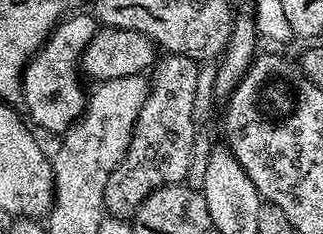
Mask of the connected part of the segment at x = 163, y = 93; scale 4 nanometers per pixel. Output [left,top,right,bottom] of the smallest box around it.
[104,54,199,217]

